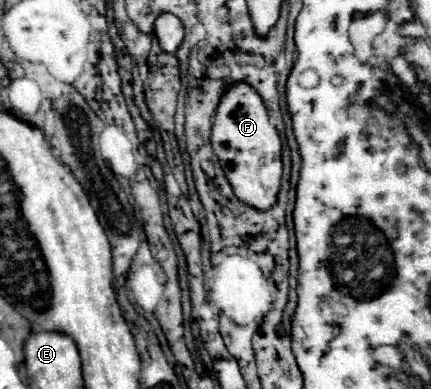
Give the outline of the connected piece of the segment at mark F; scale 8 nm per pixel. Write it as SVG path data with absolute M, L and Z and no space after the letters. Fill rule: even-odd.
M236 82L224 92L212 126L212 148L238 200L260 212L276 204L282 180L280 136L268 120L262 98L248 84Z

